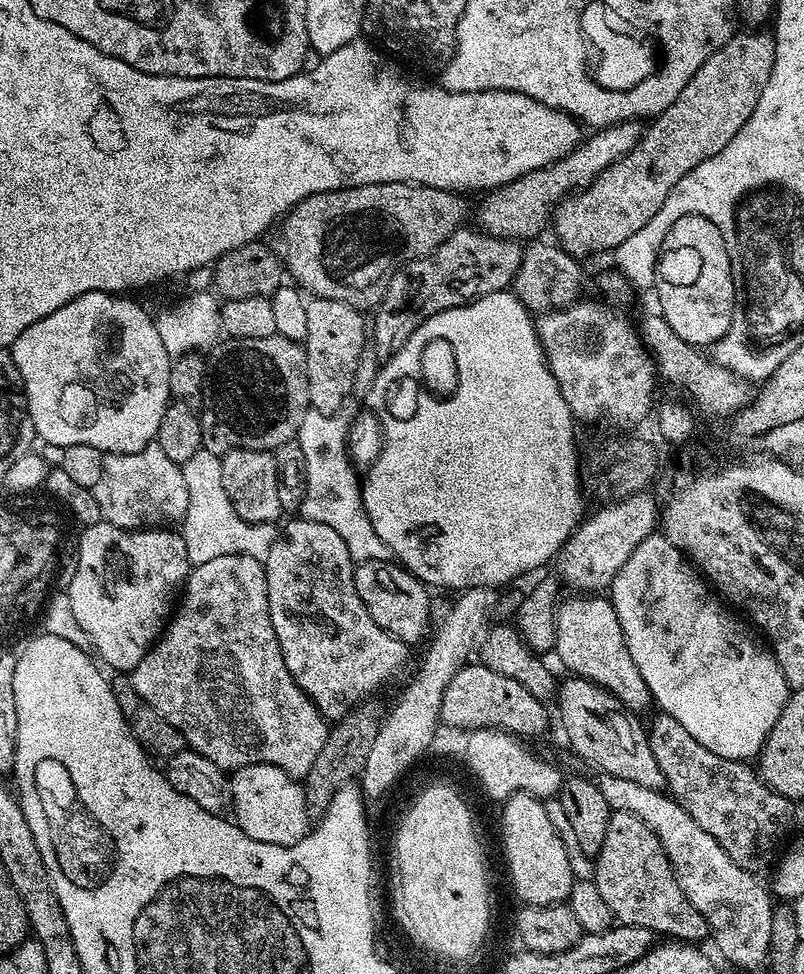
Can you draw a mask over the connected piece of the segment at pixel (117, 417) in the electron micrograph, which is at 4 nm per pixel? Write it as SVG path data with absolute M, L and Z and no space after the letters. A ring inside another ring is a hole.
M87 292L54 310L54 314L46 314L34 326L26 326L22 334L12 343L10 349L12 358L17 364L18 374L21 375L24 400L28 404L29 416L35 428L35 435L45 444L69 448L70 446L94 446L99 452L121 452L122 454L134 454L142 450L147 444L153 443L158 434L158 426L162 426L162 414L166 414L170 403L170 370L173 357L168 356L166 347L162 346L161 335L153 313L148 313L140 304L128 300L127 295L113 294L110 292Z

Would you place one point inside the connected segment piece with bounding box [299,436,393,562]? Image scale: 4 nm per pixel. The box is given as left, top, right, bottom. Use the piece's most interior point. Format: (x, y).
(333, 495)

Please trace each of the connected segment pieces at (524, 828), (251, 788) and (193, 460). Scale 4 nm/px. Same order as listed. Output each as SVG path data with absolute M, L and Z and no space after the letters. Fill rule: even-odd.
M525 792L514 794L508 800L503 801L500 812L500 836L504 839L504 860L508 863L508 876L512 879L512 888L516 896L525 905L546 907L553 904L563 904L567 901L574 883L572 876L572 864L568 861L568 848L552 821L552 816L547 812L545 801L531 796Z
M251 764L245 768L237 768L231 773L230 783L232 786L231 815L234 817L234 823L250 838L258 842L270 842L274 846L294 846L303 836L308 835L310 823L308 824L308 804L304 801L305 785L290 774L286 774L284 768L269 764Z
M200 448L182 466L186 478L186 491L190 493L190 506L182 521L182 535L186 542L189 565L210 562L222 558L222 554L246 554L263 562L270 554L278 535L276 524L252 524L243 520L234 510L230 498L226 498L226 486L222 486L222 462L210 450Z

